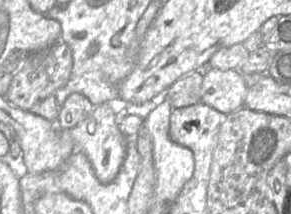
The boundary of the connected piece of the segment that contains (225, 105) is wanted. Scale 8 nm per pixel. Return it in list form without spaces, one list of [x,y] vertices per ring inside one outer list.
[[[206,68],[203,71],[201,102],[225,115],[244,107],[247,90],[238,70]]]

